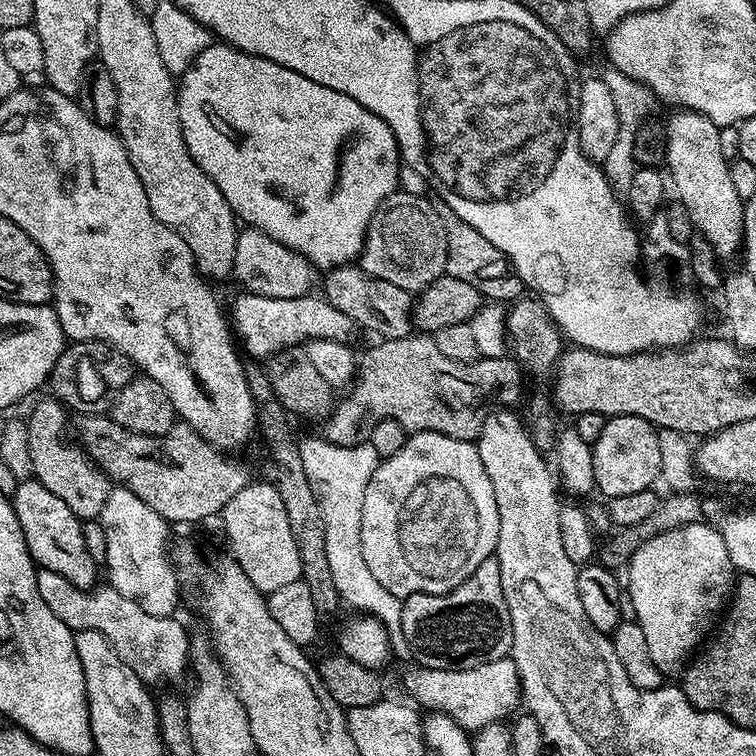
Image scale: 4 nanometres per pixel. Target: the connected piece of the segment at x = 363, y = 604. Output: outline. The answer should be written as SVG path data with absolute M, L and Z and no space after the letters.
M329 440L299 441L302 466L306 468L306 478L316 495L320 507L320 517L326 530L326 559L330 562L330 574L334 577L334 586L338 590L341 601L348 604L357 613L372 616L384 624L388 631L388 641L392 644L393 653L405 651L404 635L400 629L404 605L401 597L390 594L382 586L378 586L378 578L366 570L366 562L362 558L362 498L366 498L366 486L370 486L370 478L380 465L382 457L367 442L343 448L331 444Z

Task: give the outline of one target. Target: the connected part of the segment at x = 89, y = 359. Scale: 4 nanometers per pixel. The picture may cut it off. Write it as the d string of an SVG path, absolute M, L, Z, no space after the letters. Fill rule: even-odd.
M78 340L69 343L58 358L50 377L51 395L76 414L104 414L114 398L131 382L132 361L101 340Z

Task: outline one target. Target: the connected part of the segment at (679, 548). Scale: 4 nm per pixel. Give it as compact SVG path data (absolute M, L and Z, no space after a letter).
M701 522L658 534L633 554L626 565L627 572L626 591L633 599L637 615L635 622L638 626L642 626L650 658L654 658L660 672L679 673L685 661L705 643L706 637L721 619L734 587L734 569L719 527L712 525L711 528L708 522Z

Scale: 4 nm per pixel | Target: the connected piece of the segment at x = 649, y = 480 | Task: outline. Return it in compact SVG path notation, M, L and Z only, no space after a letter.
M637 416L605 419L602 434L598 434L598 442L592 445L592 457L596 488L604 498L638 494L652 488L660 480L662 453L658 451L658 429L656 425Z

